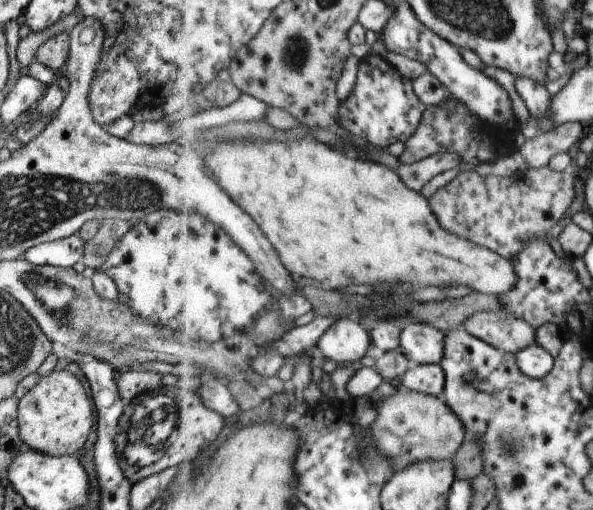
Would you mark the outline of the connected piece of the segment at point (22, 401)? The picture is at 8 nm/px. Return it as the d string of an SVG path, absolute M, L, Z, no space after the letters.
M52 371L18 400L18 436L23 445L50 456L77 455L93 424L89 400L83 386L69 371Z

